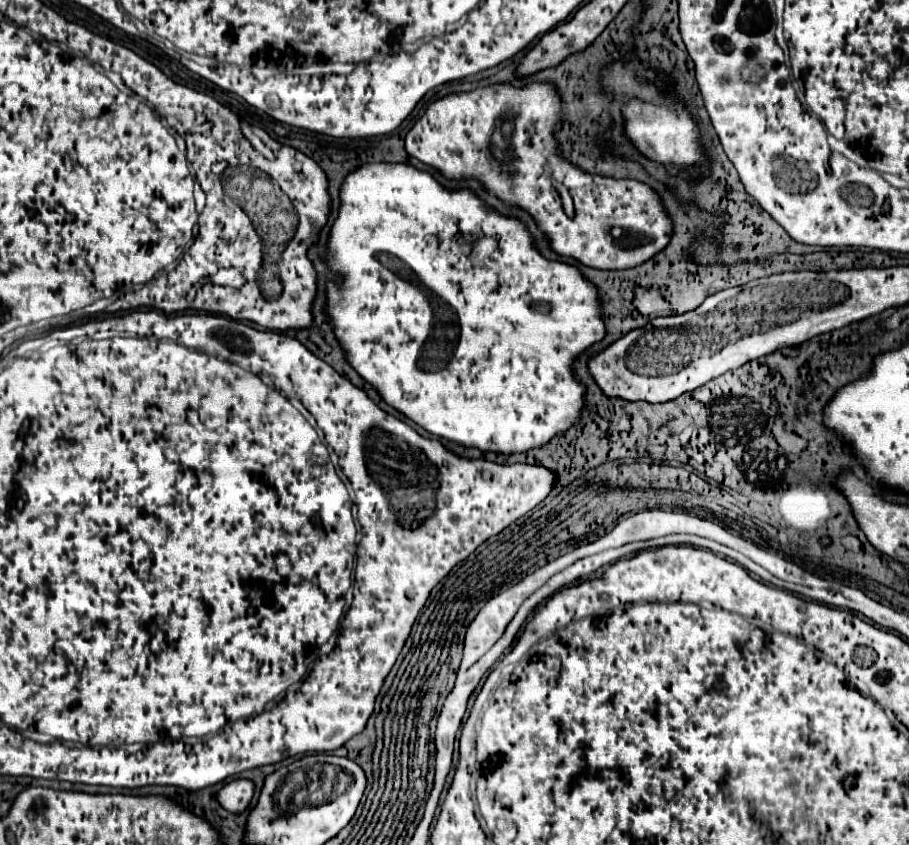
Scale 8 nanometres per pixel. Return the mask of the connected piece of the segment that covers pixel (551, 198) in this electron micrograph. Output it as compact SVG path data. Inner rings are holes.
M531 81L523 87L513 87L511 83L493 83L467 93L451 93L443 99L433 101L423 117L407 133L405 149L411 157L433 165L449 179L477 177L487 191L491 191L505 203L527 209L535 217L539 229L547 233L551 249L559 255L569 255L579 263L595 269L631 269L643 265L659 251L663 251L673 237L673 221L663 205L663 199L655 189L637 179L593 175L583 171L579 165L567 161L557 139L557 131L563 119L563 99L555 83ZM555 181L569 187L575 203L575 217L567 217L561 197L555 189ZM603 219L611 219L611 231L603 231Z

